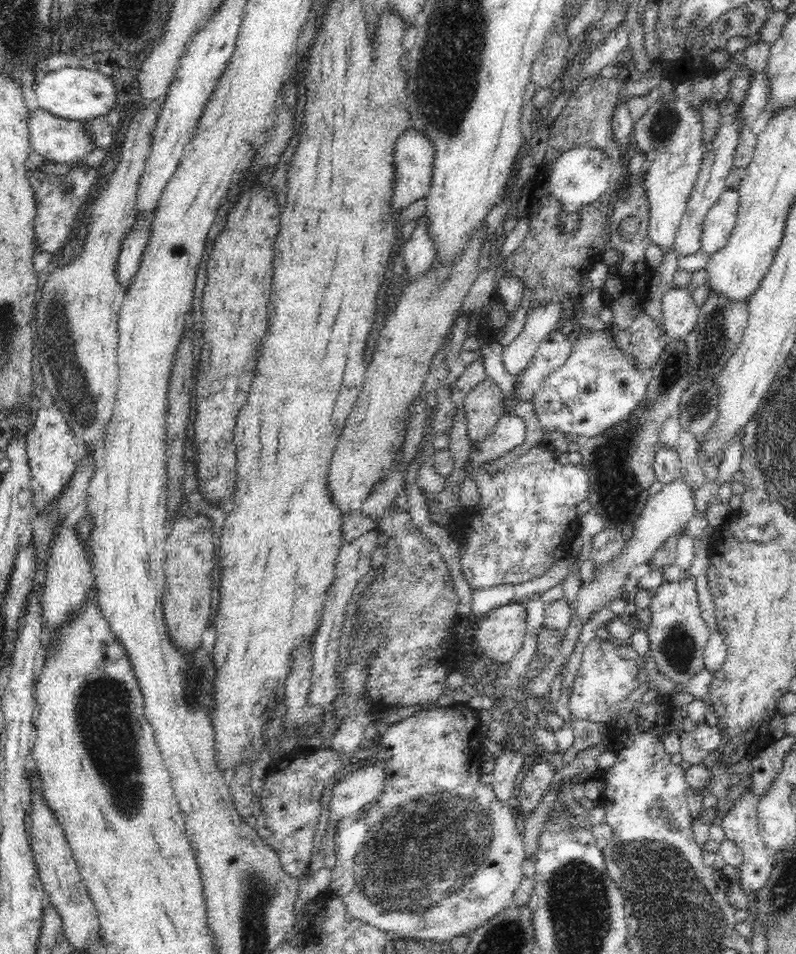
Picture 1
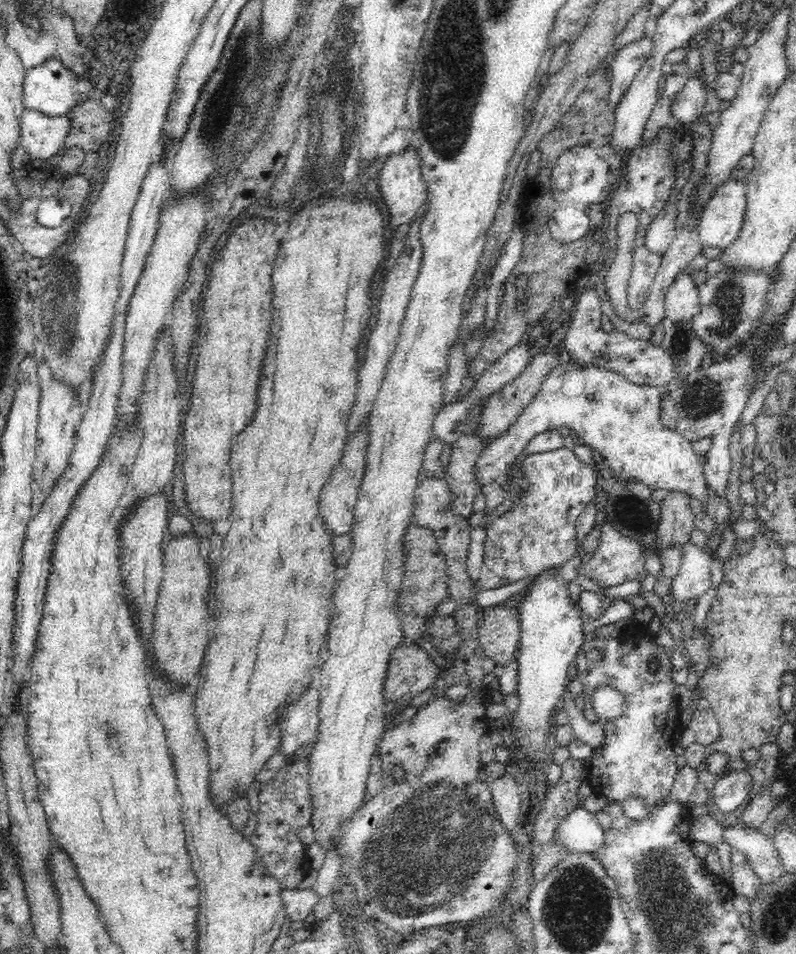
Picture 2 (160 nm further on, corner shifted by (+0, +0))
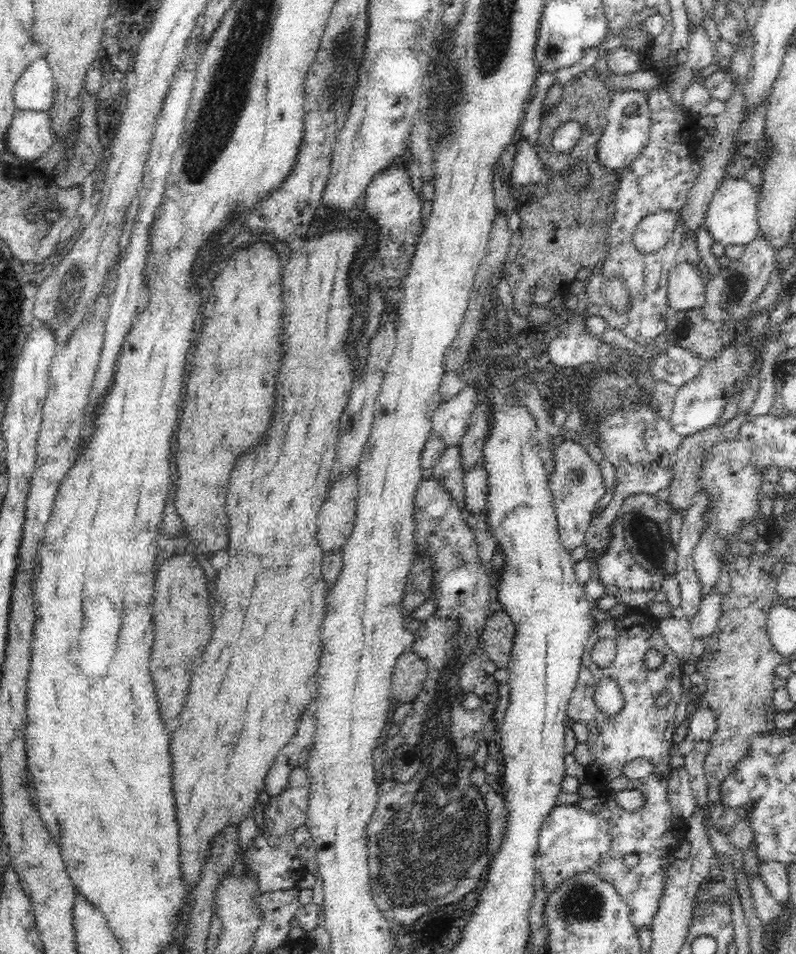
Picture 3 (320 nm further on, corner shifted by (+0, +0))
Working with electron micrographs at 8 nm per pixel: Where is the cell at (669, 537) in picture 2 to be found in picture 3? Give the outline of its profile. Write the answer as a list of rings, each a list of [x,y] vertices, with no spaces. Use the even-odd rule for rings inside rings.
[[[728,418],[728,424],[721,424],[723,419],[718,420],[714,426],[702,430],[698,434],[692,434],[692,436],[684,437],[682,444],[678,447],[678,450],[673,454],[673,479],[671,480],[671,485],[669,486],[669,512],[672,511],[684,511],[688,510],[693,503],[693,496],[699,492],[698,488],[698,477],[700,476],[700,471],[703,467],[703,462],[705,460],[705,450],[708,450],[714,444],[718,442],[732,442],[736,440],[738,432],[742,423],[746,423],[748,418],[735,418],[734,422],[730,422]]]

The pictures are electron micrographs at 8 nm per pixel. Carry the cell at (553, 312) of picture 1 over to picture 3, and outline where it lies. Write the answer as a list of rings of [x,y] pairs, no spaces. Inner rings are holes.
[[[467,385],[456,396],[442,401],[432,415],[432,431],[447,445],[459,445],[468,430],[472,411],[480,404],[478,388]]]

